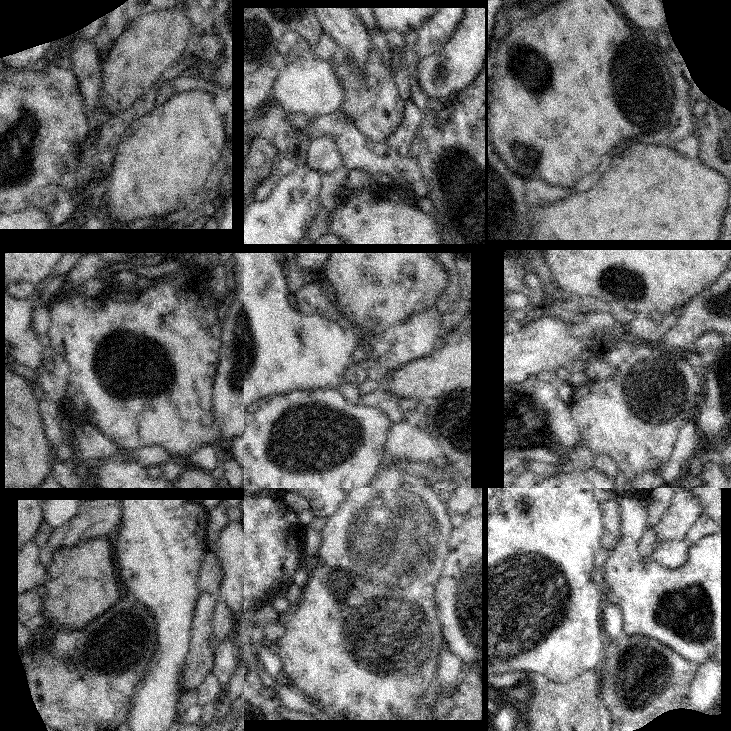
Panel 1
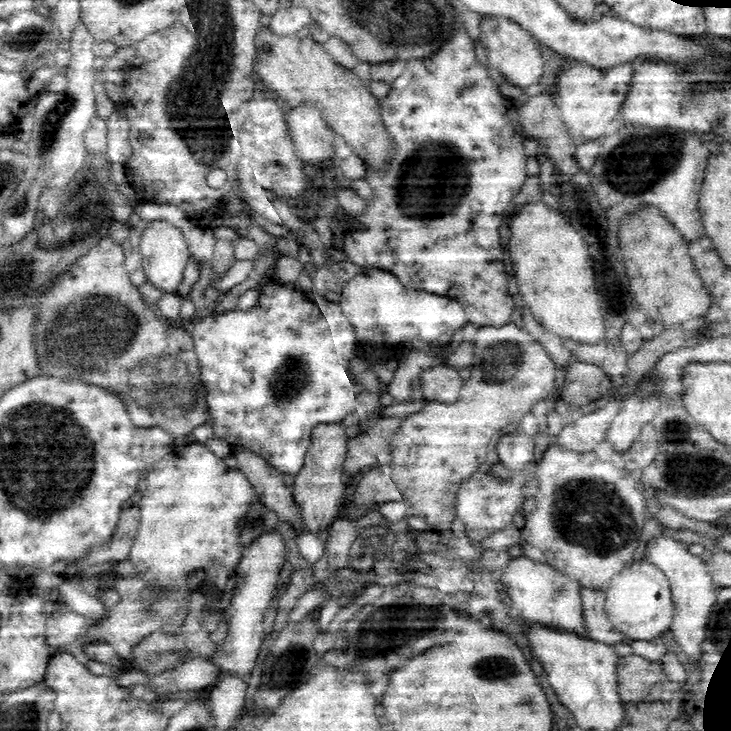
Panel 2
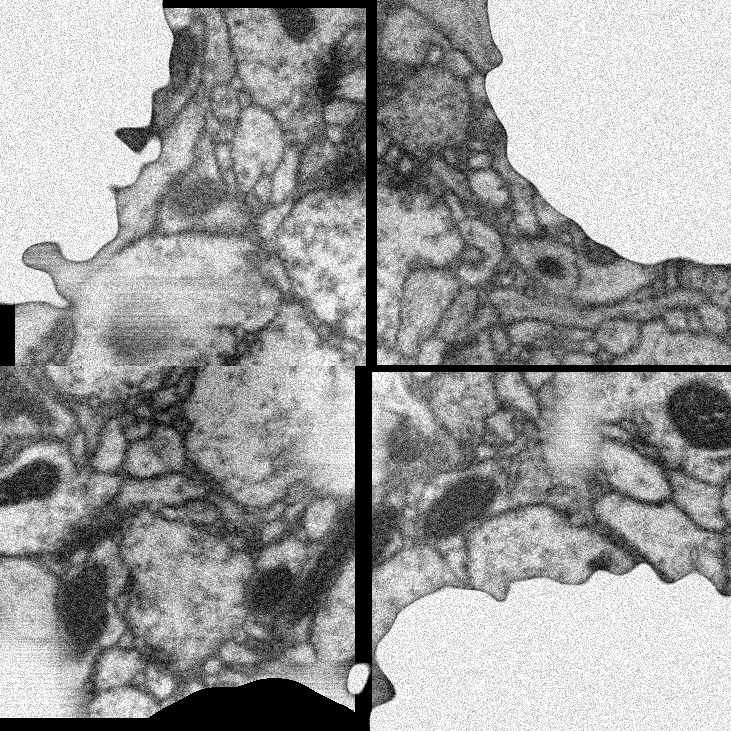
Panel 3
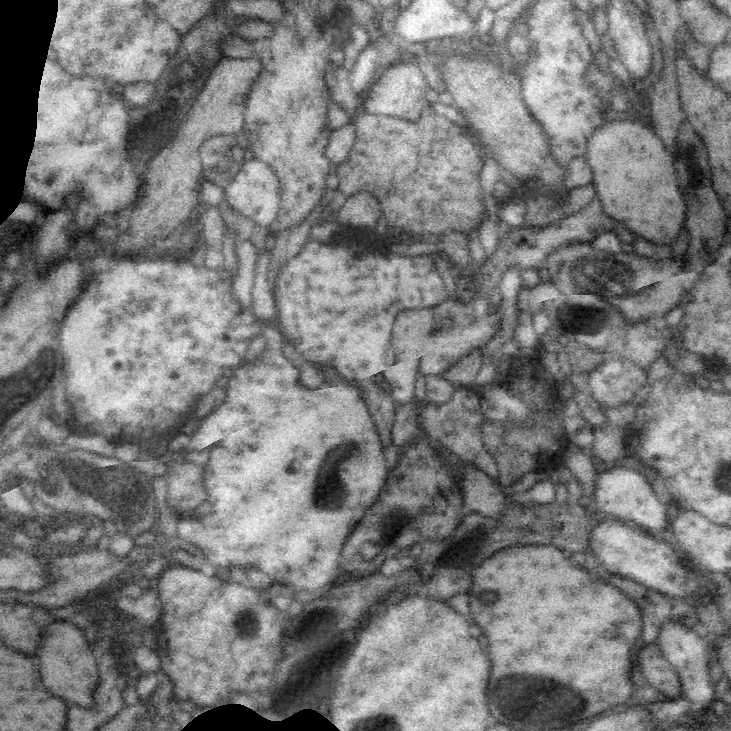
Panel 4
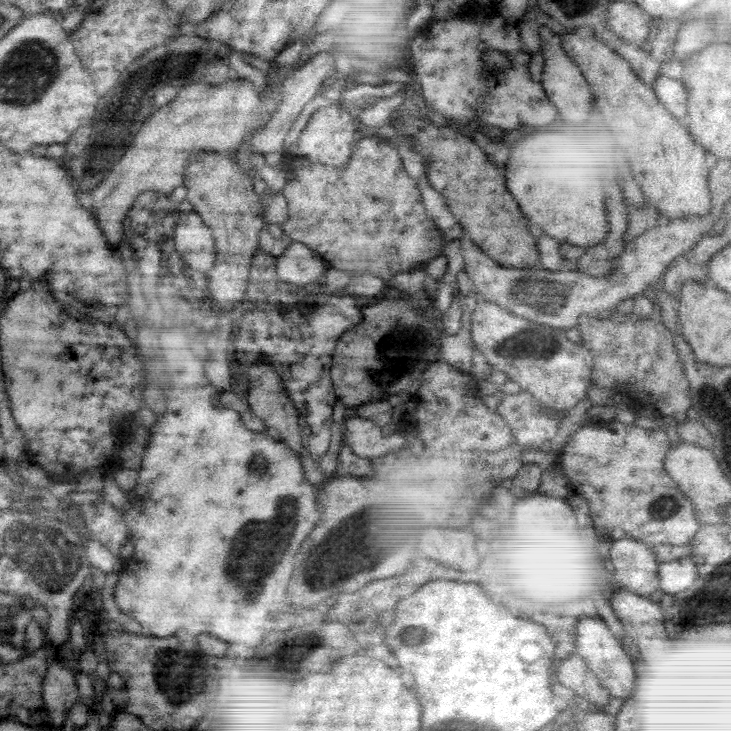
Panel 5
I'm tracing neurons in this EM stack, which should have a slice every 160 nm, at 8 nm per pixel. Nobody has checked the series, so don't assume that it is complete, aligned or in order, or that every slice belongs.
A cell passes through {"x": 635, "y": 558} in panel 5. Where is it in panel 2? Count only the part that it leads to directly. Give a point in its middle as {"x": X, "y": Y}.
{"x": 598, "y": 627}

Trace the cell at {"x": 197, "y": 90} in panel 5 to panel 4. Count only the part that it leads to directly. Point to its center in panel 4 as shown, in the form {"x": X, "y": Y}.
{"x": 170, "y": 187}

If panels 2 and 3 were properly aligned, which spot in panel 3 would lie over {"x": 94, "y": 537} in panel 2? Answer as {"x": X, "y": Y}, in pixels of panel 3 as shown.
{"x": 170, "y": 383}

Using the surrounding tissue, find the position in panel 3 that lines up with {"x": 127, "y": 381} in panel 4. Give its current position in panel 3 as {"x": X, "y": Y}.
{"x": 141, "y": 347}

